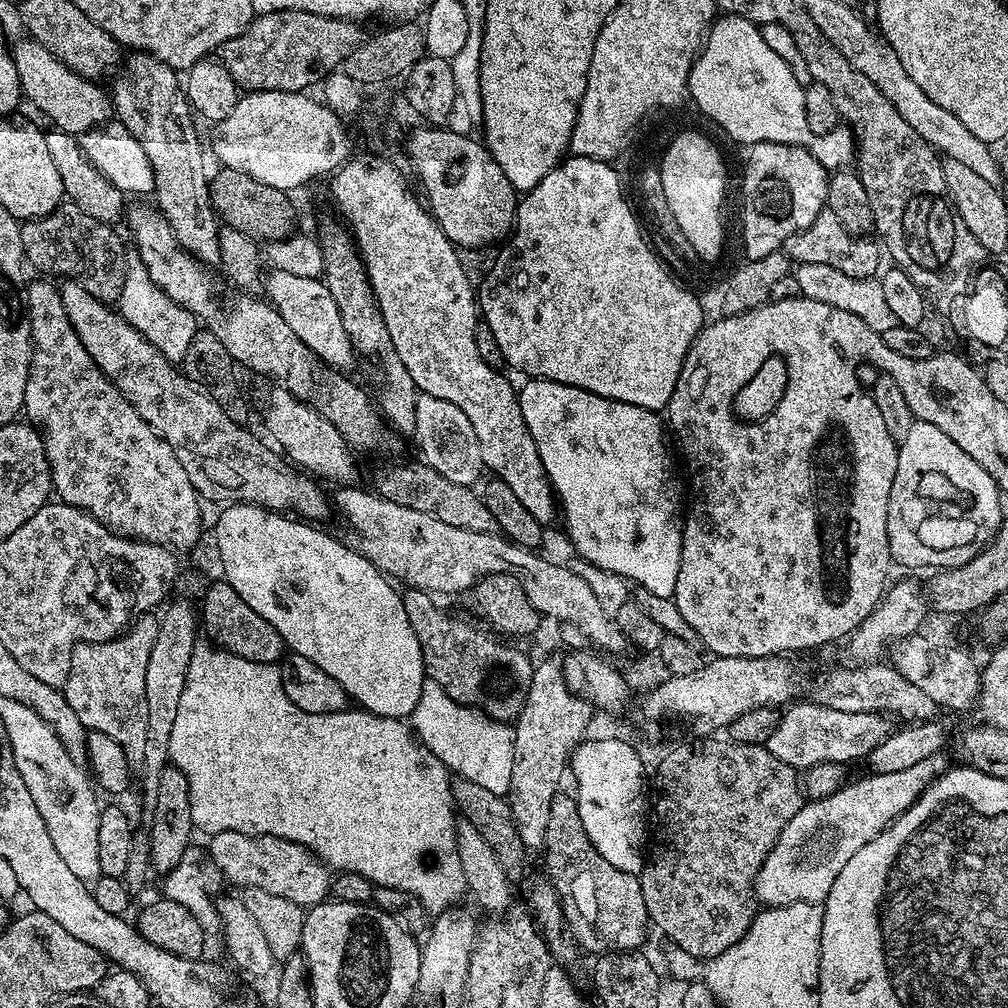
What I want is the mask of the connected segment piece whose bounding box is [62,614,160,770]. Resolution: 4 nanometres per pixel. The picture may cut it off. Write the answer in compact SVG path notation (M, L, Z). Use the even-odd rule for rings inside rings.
M144 614L140 621L106 642L77 644L70 658L70 674L62 689L70 710L78 714L84 727L114 738L126 754L129 765L140 770L146 758L146 665L154 638L158 638L160 621Z

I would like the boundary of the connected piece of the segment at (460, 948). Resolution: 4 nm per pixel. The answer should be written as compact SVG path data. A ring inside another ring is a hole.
M453 906L447 912L441 912L435 917L432 933L428 941L423 941L420 949L420 977L416 983L417 993L424 996L437 996L440 1000L452 1004L461 999L468 982L468 967L472 950L476 946L478 935L477 921L472 921L468 912L463 912L460 906Z

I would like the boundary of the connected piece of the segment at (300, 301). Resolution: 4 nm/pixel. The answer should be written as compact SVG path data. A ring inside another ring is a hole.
M273 269L270 274L264 280L264 291L266 290L267 292L265 295L286 323L290 325L290 330L297 334L299 340L319 357L321 363L337 370L348 370L348 367L353 364L354 358L356 359L356 351L349 335L346 334L345 326L342 324L338 304L334 301L334 296L330 294L330 290L325 286L323 279L301 278L276 269Z

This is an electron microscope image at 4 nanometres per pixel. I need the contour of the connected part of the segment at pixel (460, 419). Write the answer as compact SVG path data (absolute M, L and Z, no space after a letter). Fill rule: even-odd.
M417 395L416 409L416 431L414 439L420 447L423 463L429 464L442 478L450 478L450 482L459 484L475 485L480 472L485 471L482 462L482 450L478 450L478 437L474 434L474 426L470 426L470 418L454 406L454 402L445 402L442 398L433 396Z

